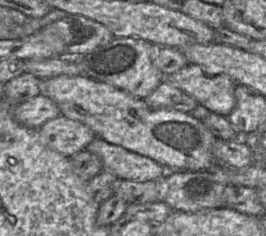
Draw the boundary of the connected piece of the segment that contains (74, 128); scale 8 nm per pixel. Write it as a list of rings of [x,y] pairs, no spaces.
[[[62,115],[44,123],[37,133],[48,148],[69,159],[97,137],[89,127]]]

